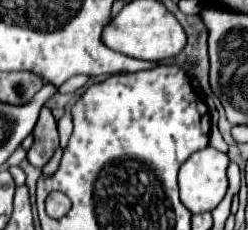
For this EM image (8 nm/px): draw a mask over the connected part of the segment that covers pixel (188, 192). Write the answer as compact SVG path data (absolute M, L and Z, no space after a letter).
M209 145L207 149L193 153L179 169L179 197L191 213L213 211L219 205L219 201L225 197L227 191L227 175L225 175L227 165L229 165L227 153L221 153Z

